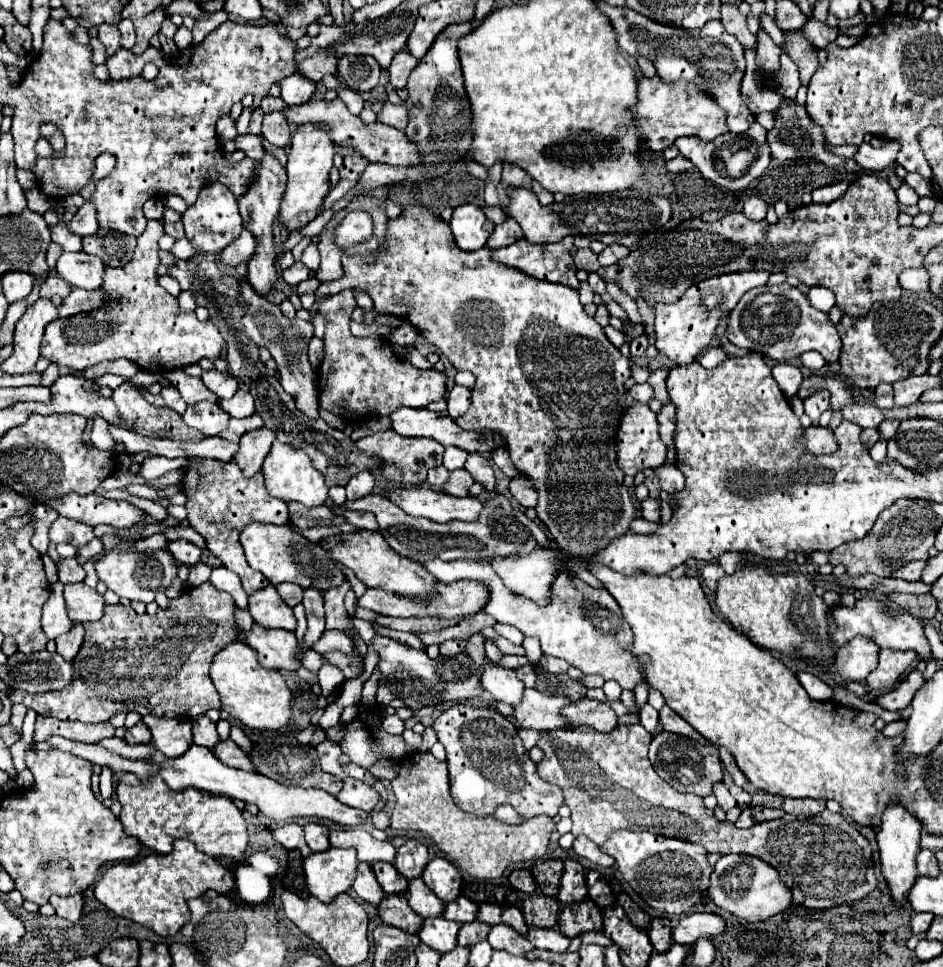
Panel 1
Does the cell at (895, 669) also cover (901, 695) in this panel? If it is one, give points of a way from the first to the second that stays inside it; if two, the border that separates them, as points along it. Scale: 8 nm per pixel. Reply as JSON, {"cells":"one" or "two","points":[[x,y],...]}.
{"cells":"two","points":[[879,692],[895,688],[900,683],[900,680],[914,667]]}

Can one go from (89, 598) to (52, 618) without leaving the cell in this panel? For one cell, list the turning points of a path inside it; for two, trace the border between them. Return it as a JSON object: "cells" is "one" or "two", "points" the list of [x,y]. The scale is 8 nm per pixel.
{"cells":"two","points":[[64,585],[63,597],[65,598],[67,615],[74,624]]}

